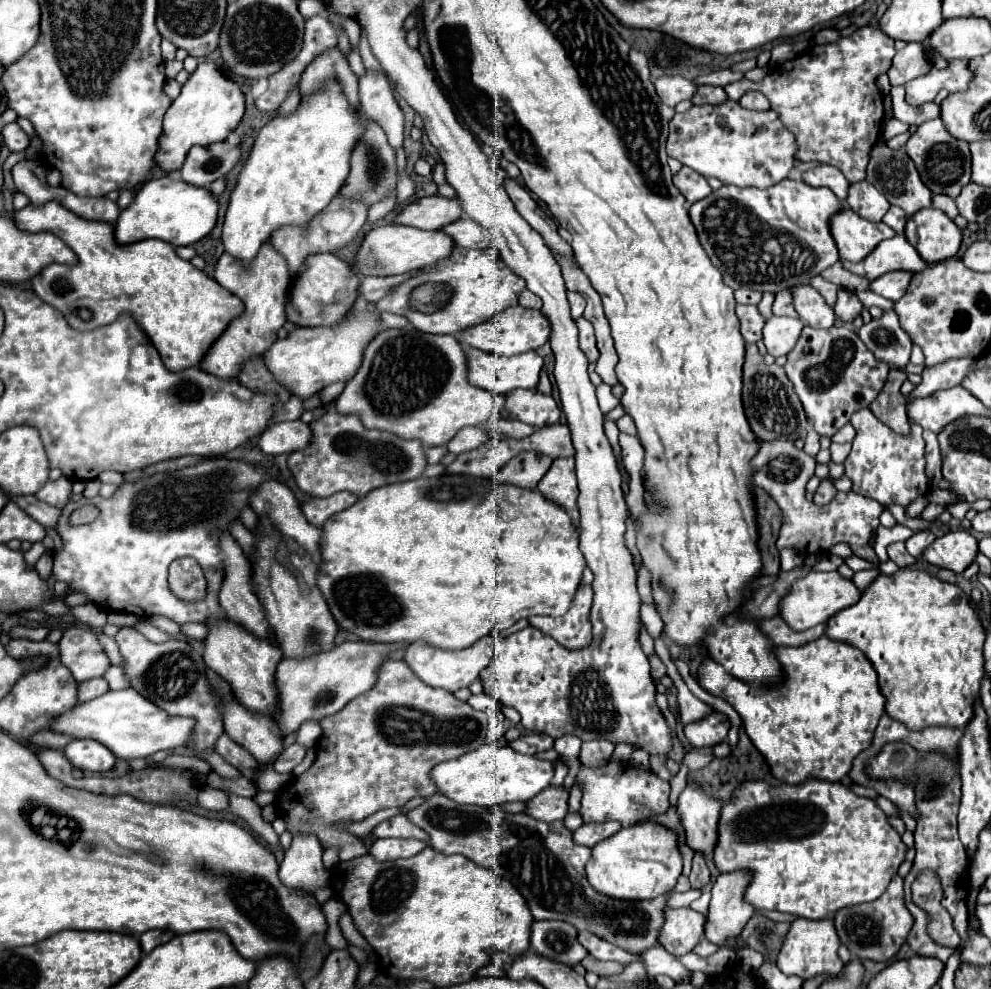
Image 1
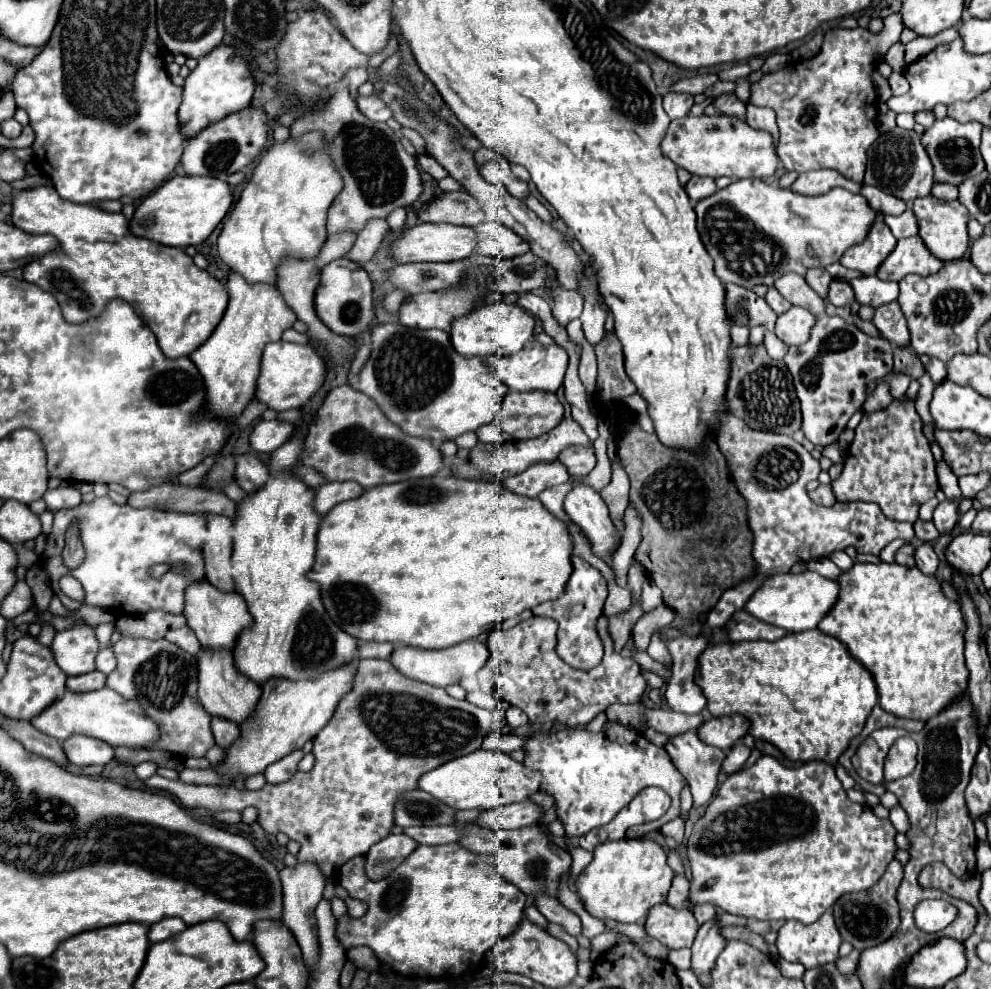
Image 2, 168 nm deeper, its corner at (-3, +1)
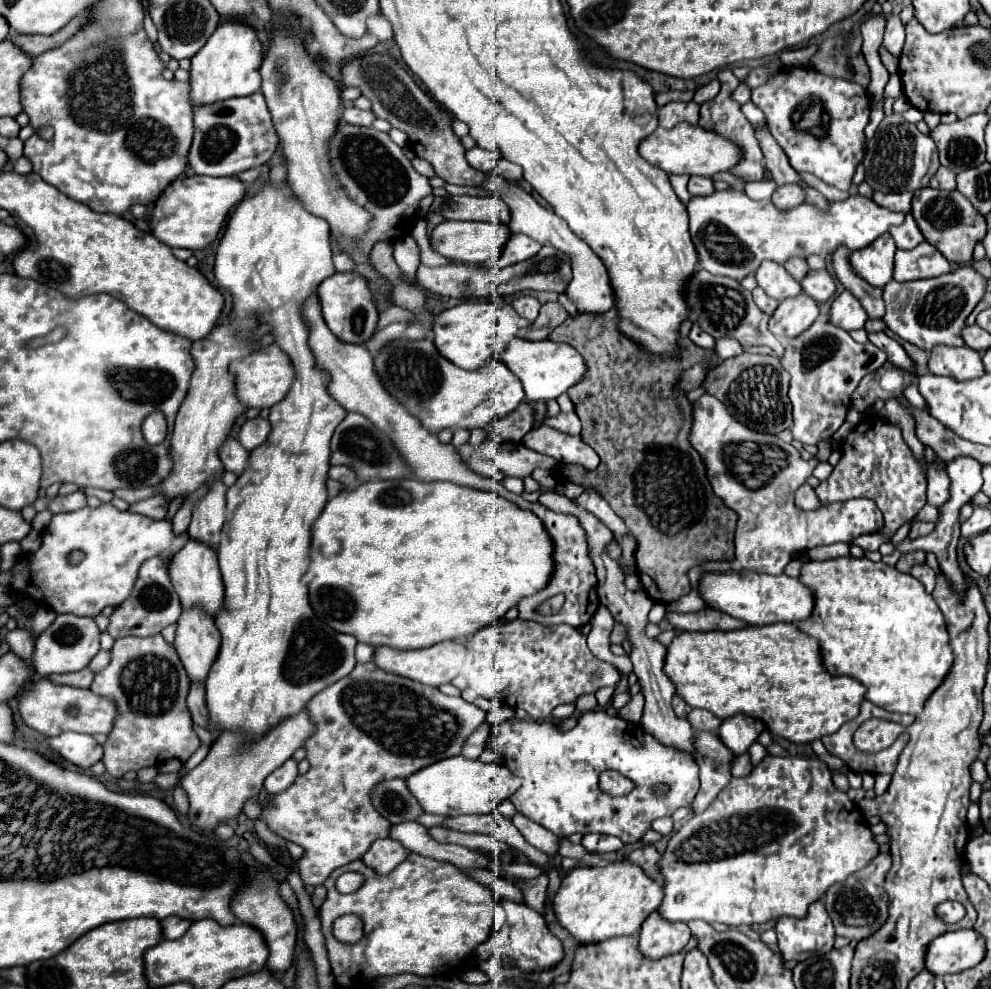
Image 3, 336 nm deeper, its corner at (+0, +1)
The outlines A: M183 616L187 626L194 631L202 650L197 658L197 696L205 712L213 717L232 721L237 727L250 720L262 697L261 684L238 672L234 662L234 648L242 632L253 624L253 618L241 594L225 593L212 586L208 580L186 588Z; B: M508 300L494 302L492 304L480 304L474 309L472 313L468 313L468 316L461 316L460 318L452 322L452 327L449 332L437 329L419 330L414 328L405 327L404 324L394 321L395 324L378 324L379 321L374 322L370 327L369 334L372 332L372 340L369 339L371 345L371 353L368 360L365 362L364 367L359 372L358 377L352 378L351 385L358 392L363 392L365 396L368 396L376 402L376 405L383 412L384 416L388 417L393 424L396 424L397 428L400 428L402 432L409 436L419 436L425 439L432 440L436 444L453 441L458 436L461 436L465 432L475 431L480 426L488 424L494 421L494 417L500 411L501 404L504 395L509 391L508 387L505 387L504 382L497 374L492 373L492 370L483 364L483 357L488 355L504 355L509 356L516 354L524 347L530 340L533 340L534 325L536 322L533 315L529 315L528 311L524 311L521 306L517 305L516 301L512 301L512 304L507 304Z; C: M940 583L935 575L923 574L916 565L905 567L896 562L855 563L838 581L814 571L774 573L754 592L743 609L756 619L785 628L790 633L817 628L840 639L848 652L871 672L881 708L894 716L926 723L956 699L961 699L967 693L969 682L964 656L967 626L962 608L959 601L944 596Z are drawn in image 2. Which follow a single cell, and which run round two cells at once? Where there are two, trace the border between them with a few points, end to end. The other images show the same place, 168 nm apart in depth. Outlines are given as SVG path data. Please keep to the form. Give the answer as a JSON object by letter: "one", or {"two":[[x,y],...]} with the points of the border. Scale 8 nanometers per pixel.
{"A":{"two":[[202,648],[226,649],[232,653]]},"B":{"two":[[449,332],[451,344],[459,353],[462,355],[478,355],[481,358]]},"C":{"two":[[837,581],[839,585],[837,599],[817,624],[817,627]]}}

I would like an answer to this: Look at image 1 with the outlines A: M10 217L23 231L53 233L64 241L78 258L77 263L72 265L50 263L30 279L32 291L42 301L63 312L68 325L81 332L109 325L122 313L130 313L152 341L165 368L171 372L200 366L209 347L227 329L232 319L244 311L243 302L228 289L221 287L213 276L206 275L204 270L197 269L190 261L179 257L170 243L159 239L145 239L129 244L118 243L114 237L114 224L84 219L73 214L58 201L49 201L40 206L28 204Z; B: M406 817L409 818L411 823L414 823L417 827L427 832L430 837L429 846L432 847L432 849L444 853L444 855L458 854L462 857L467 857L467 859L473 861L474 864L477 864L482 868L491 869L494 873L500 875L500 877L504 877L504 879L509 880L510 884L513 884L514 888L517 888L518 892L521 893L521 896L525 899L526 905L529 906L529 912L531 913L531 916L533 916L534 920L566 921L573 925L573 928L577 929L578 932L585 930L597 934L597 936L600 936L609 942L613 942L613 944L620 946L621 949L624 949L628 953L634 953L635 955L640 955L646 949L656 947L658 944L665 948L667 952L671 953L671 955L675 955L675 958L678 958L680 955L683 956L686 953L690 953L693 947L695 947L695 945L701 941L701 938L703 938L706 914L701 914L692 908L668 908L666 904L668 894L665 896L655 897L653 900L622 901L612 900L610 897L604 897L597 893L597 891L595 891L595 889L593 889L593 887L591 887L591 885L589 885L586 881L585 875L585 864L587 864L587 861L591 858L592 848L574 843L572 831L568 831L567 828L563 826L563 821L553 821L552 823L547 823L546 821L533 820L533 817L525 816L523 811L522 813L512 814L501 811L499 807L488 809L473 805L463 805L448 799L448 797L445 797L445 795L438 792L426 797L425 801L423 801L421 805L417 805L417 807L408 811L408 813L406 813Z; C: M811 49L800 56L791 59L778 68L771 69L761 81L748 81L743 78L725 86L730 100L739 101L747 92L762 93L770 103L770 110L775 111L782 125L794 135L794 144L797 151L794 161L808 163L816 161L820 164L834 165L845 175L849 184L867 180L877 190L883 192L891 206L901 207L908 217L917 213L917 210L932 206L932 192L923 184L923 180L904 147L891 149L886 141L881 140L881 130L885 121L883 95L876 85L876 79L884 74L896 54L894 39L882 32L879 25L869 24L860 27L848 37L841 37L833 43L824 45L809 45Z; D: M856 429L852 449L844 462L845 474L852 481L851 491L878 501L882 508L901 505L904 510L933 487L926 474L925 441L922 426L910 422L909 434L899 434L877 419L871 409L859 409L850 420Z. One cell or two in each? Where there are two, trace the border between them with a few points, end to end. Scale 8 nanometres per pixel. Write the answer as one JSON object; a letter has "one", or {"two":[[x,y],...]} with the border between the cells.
{"A":"one","B":{"two":[[667,908],[663,911],[663,919],[658,929],[658,943]]},"C":{"two":[[880,138],[869,151],[868,163],[865,168],[866,179]]},"D":"one"}

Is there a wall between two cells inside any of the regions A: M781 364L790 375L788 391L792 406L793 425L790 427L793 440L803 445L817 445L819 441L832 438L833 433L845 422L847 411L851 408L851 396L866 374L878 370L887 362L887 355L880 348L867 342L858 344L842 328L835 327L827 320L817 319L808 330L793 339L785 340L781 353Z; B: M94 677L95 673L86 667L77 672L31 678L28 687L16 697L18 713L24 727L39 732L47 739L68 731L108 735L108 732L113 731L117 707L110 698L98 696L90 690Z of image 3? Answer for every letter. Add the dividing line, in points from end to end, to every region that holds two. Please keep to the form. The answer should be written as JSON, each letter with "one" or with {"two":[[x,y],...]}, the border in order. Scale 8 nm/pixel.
{"A":"one","B":{"two":[[47,678],[55,683],[89,689]]}}

